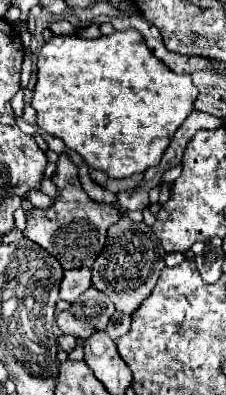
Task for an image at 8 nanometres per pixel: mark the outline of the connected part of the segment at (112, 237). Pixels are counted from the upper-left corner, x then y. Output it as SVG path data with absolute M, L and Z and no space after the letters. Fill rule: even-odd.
M122 213L122 219L108 229L106 247L92 265L92 285L112 299L116 311L130 315L150 297L162 267L164 249L154 231L144 223L130 221L128 215Z

